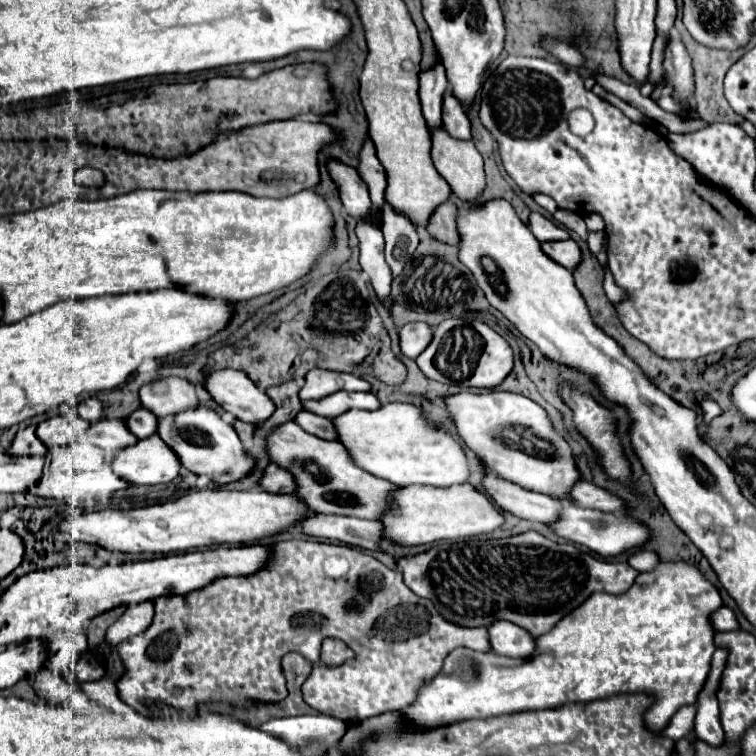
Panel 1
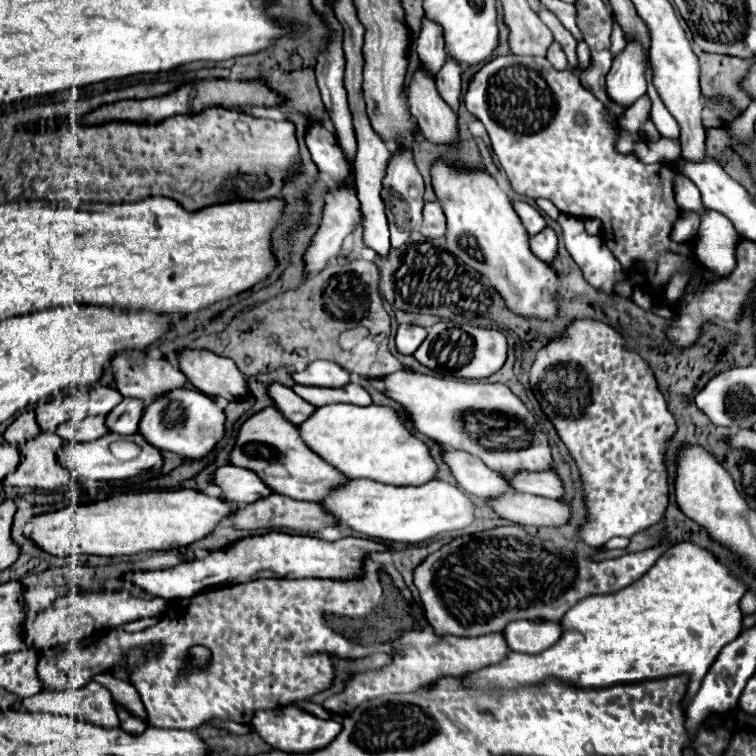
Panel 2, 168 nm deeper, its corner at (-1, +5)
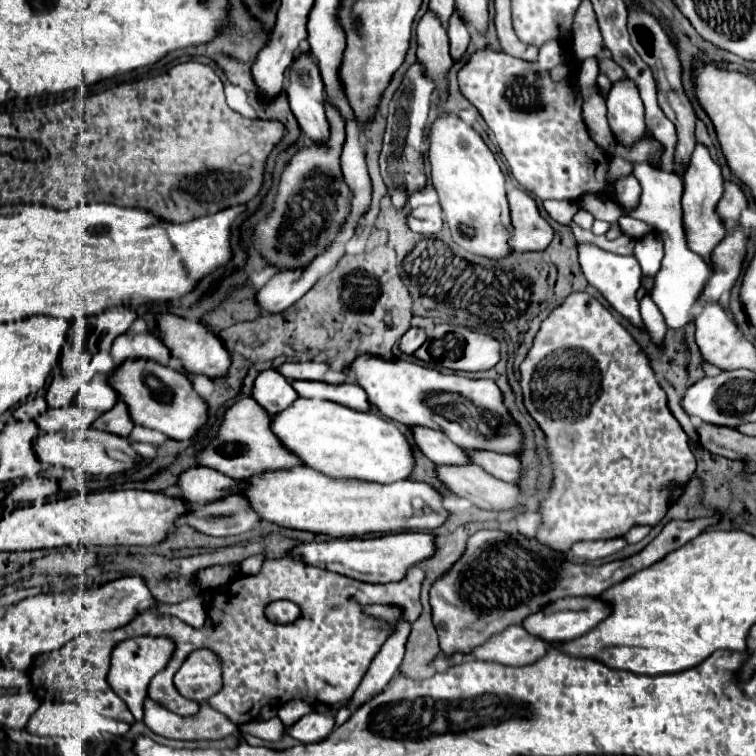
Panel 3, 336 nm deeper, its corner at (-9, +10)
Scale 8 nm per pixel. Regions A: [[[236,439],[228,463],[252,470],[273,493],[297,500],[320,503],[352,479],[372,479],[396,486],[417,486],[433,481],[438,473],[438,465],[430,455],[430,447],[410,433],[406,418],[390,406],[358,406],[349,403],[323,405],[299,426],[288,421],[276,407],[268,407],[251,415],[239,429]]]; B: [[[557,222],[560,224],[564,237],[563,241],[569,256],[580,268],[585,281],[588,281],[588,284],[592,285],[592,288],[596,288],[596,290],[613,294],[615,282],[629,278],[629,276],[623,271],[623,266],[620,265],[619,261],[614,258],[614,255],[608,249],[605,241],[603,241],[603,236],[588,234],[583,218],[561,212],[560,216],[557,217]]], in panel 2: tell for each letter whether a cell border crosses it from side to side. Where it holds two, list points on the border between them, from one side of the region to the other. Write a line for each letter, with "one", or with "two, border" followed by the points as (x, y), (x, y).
A: two, border (298, 426), (299, 434), (304, 443), (349, 479)
B: one

